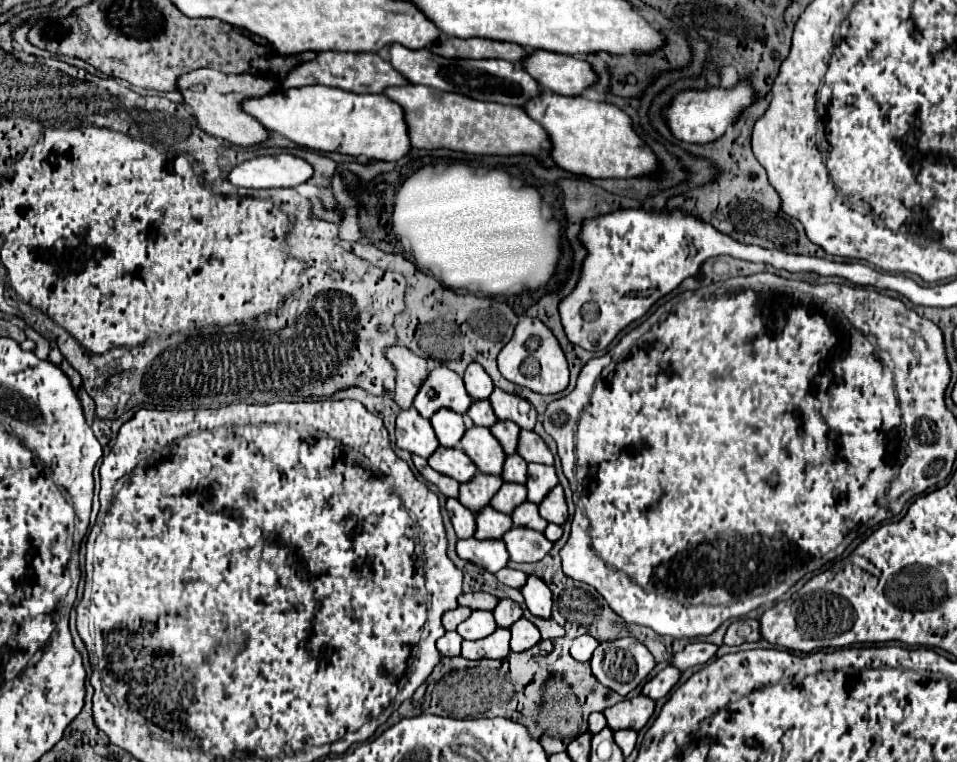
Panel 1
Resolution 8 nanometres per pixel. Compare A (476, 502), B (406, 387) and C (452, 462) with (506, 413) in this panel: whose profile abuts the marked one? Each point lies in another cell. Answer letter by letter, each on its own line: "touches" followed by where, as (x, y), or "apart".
A: apart
B: apart
C: apart

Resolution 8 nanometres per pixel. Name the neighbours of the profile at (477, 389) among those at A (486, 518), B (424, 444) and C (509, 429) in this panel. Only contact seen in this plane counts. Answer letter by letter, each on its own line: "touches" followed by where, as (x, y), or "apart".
A: apart
B: apart
C: apart

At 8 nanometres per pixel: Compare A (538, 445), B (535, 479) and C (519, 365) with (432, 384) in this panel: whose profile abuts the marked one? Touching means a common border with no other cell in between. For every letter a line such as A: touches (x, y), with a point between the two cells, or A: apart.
A: apart
B: apart
C: apart

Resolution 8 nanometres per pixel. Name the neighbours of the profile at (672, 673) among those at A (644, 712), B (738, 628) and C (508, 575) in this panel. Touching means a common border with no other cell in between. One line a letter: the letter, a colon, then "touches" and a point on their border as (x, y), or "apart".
A: touches (648, 696)
B: apart
C: apart

